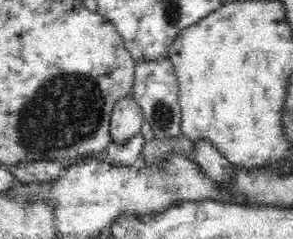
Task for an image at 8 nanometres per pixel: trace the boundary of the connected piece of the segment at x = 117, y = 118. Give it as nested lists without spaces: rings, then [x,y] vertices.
[[[131,95],[121,98],[115,104],[110,119],[111,140],[117,144],[128,143],[141,132],[144,123],[143,111],[134,98]]]

